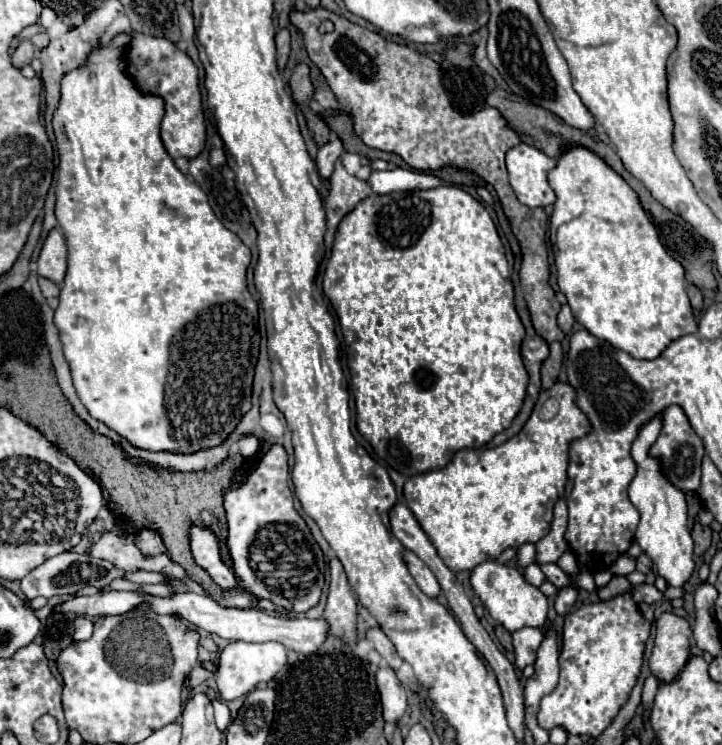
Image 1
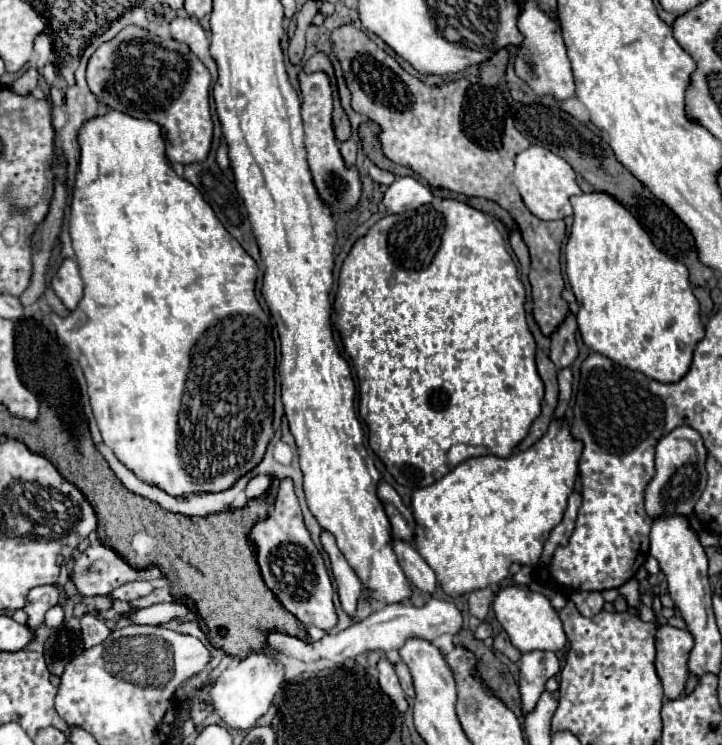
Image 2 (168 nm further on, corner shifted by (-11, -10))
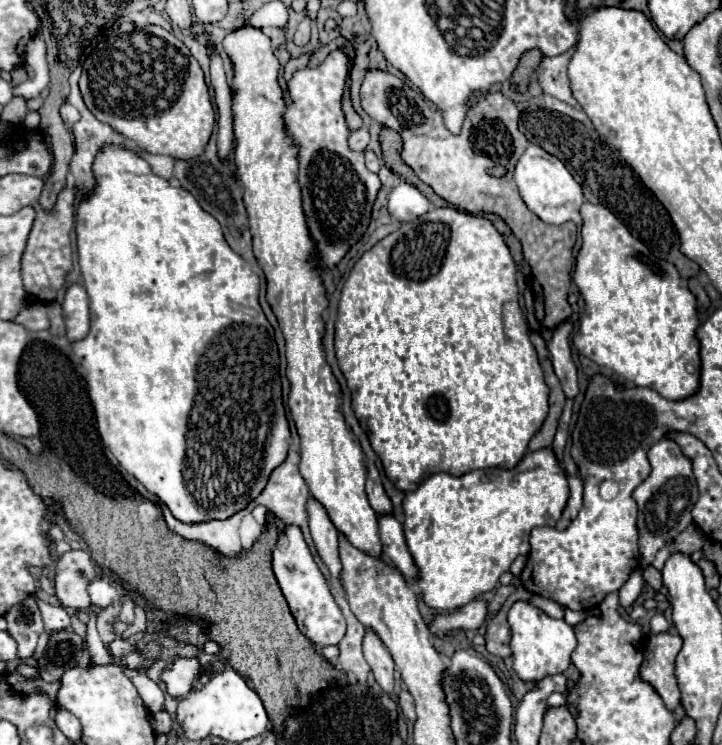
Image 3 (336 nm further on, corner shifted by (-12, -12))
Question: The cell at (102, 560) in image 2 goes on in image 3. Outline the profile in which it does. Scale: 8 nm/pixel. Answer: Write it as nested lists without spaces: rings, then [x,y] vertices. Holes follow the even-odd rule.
[[[70,550],[56,564],[56,596],[64,608],[86,610],[92,606],[88,584],[98,580],[98,564],[86,550]]]

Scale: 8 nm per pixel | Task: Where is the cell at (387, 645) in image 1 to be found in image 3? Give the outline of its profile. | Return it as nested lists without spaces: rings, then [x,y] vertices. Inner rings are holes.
[[[402,688],[402,692],[400,692],[400,708],[402,708],[402,712],[404,712],[404,716],[406,716],[408,720],[414,720],[414,718],[416,718],[414,700],[412,700],[412,694],[410,694],[406,688]]]

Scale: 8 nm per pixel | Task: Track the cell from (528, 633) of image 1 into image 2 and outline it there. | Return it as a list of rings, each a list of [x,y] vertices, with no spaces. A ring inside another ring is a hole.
[[[535,650],[531,654],[521,656],[519,690],[521,690],[523,714],[529,714],[535,710],[539,696],[545,692],[547,680],[557,676],[559,670],[561,670],[561,666],[559,666],[559,660],[553,652]]]

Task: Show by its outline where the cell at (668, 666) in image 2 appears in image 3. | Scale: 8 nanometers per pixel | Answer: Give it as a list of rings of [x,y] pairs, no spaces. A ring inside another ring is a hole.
[[[670,632],[648,636],[644,662],[640,666],[640,676],[654,686],[668,710],[676,710],[680,706],[680,688],[674,674],[674,660],[682,650],[682,644],[684,640]]]

